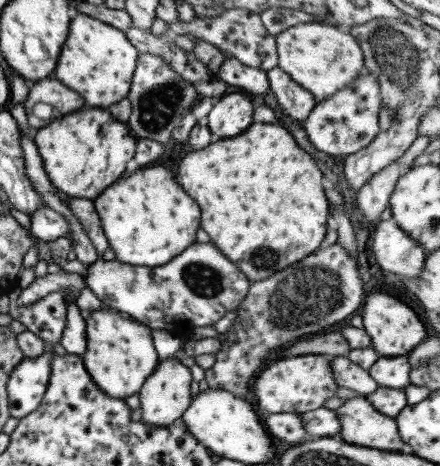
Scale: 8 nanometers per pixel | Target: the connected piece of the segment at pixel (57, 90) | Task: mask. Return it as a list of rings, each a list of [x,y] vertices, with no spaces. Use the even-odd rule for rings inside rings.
[[[51,77],[43,78],[30,84],[23,105],[28,126],[31,130],[36,131],[46,126],[50,121],[57,119],[57,117],[62,118],[67,113],[73,113],[81,109],[85,103],[83,103],[83,99],[75,91],[67,89],[57,79]],[[35,103],[49,105],[51,107],[50,118],[44,120],[37,118],[31,112],[31,108]]]

